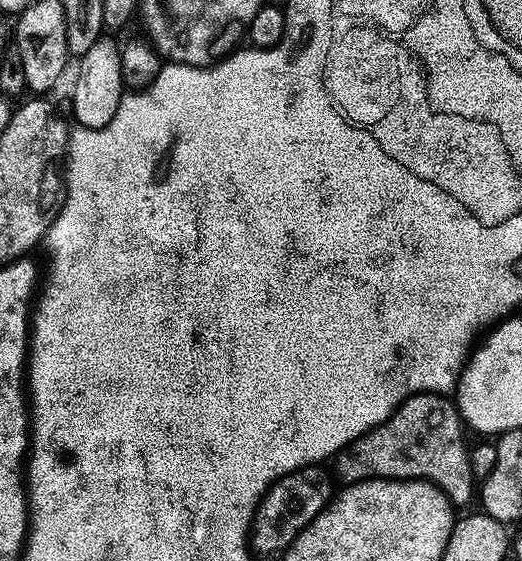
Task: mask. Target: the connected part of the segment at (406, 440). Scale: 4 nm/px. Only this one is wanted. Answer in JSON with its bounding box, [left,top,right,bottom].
[334,393,478,506]

